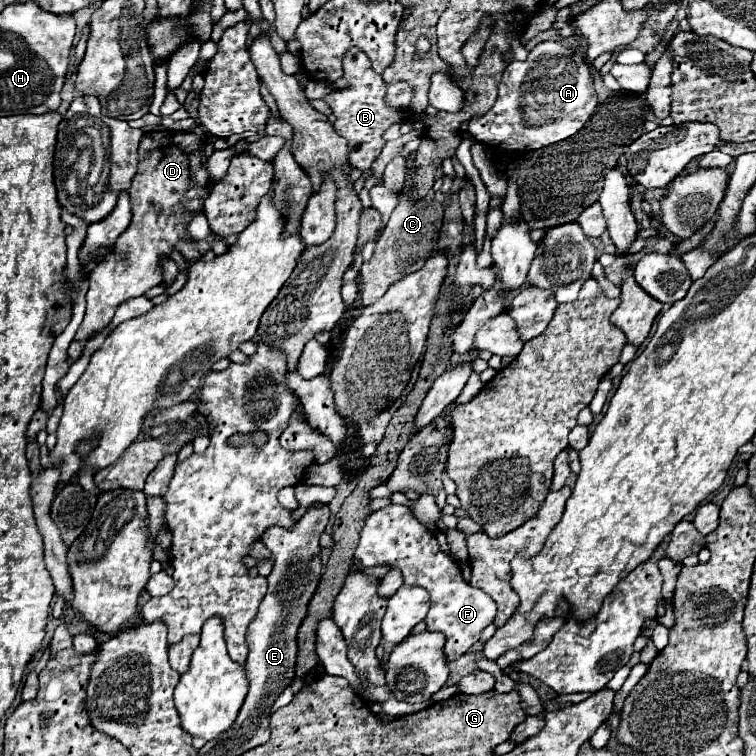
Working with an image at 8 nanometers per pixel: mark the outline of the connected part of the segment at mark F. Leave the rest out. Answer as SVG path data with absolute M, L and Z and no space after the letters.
M389 504L387 508L375 510L367 518L359 546L355 548L355 562L365 568L389 564L391 568L399 568L403 572L405 584L415 584L429 590L431 608L425 618L427 630L437 630L447 636L447 660L457 660L463 656L495 618L497 606L493 600L463 580L459 564L449 554L441 552L435 534L425 528L407 506Z

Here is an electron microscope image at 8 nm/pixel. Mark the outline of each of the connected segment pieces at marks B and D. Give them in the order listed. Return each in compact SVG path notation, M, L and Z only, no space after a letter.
M347 52L343 56L343 70L345 70L345 80L349 80L349 88L345 90L335 90L327 94L325 102L331 106L335 114L335 130L349 140L349 162L353 168L369 170L373 160L381 154L383 150L383 132L407 118L405 112L397 112L385 104L385 92L387 84L379 74L373 72L369 58L363 52Z
M157 130L157 132L147 132L143 134L141 146L139 146L139 170L133 178L131 190L129 190L129 198L131 198L131 224L129 228L119 236L117 244L113 246L113 250L109 252L109 256L105 256L97 268L93 270L93 274L89 274L89 292L87 292L87 312L85 318L69 346L69 360L75 362L87 340L101 332L113 318L117 306L133 296L143 296L149 288L157 286L163 282L163 272L159 262L167 256L171 256L173 250L181 252L181 256L187 262L197 262L201 258L201 254L197 252L197 248L193 246L195 240L189 236L189 232L185 232L185 212L203 212L203 198L209 194L211 188L211 180L209 180L209 172L203 164L203 158L209 158L215 152L213 142L207 134L197 134L197 132L179 132L179 130Z

